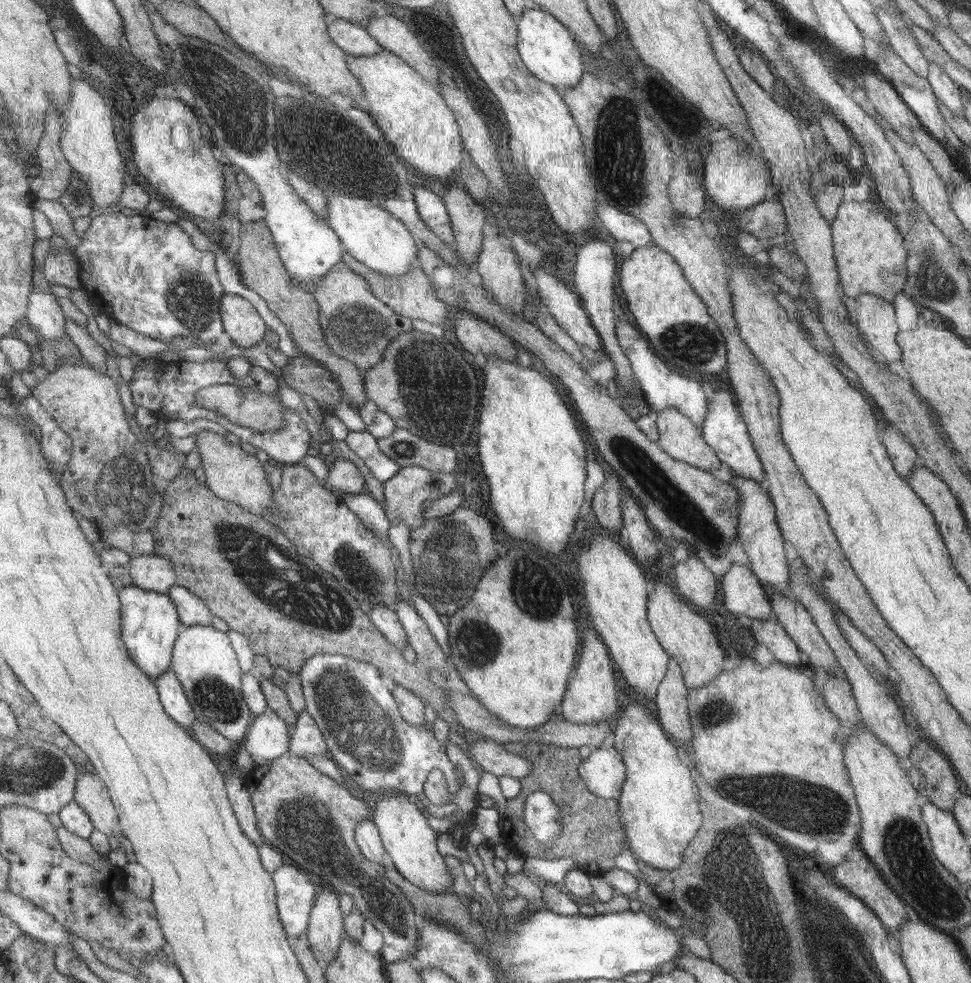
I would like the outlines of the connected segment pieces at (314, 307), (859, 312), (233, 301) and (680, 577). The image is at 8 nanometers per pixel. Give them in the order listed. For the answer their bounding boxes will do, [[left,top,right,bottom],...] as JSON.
[[239,222,369,412],[855,294,903,366],[221,294,269,348],[675,554,717,608]]

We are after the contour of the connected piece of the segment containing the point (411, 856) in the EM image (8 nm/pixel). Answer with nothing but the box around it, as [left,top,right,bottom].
[373,792,453,894]

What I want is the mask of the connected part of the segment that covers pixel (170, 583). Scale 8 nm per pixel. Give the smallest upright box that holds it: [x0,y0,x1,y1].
[129,556,179,594]

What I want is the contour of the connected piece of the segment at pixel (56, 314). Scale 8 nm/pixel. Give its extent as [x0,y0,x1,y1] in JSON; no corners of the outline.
[29,290,67,340]

